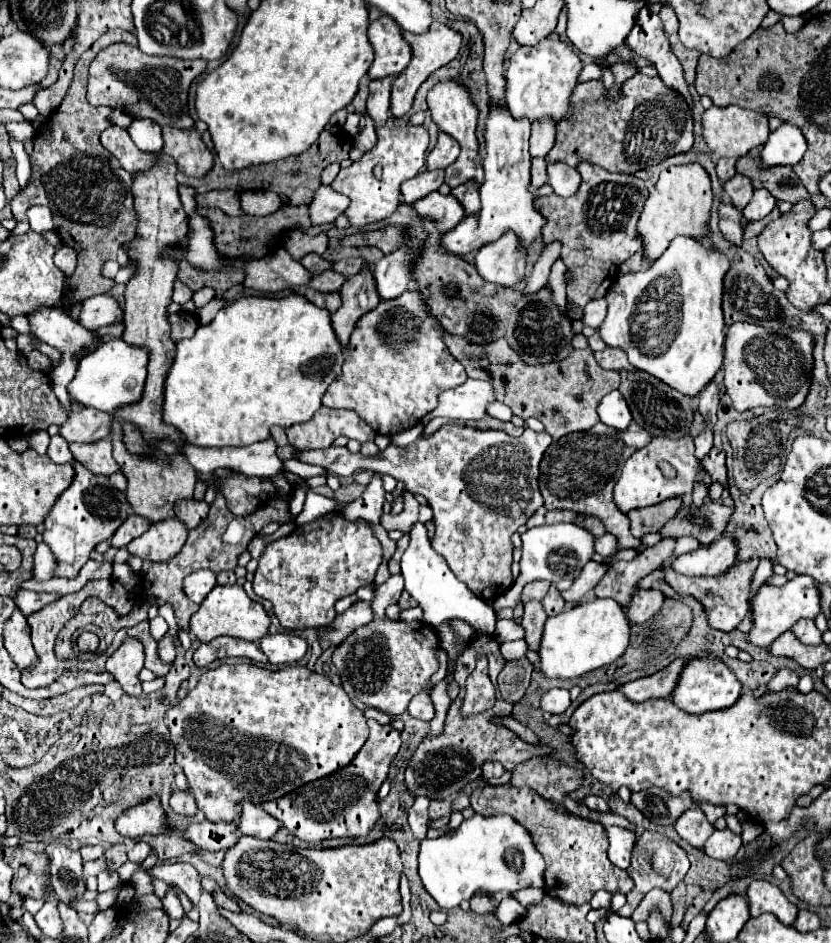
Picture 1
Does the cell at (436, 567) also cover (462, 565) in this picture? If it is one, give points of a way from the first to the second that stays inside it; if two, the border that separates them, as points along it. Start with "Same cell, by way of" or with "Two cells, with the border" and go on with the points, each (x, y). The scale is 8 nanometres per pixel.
Two cells, with the border (431, 540), (433, 549), (441, 557), (444, 557), (455, 577), (467, 585), (477, 597), (492, 605)

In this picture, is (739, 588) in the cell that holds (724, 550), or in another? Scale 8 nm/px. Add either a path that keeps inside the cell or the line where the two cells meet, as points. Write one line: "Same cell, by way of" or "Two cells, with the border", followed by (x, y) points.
Two cells, with the border (669, 567), (684, 576), (719, 576), (721, 573), (727, 572), (727, 569), (730, 569), (738, 562)

